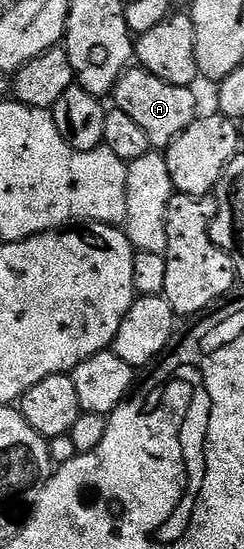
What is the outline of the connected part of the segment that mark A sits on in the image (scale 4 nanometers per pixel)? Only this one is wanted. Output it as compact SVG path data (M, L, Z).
M132 65L117 81L113 100L115 99L114 106L118 110L129 113L129 117L141 125L152 148L166 149L174 139L181 137L181 133L185 133L185 129L189 129L189 125L193 125L200 114L199 99L193 92L191 87L169 85L161 81L161 77L153 77L153 73L143 67Z

